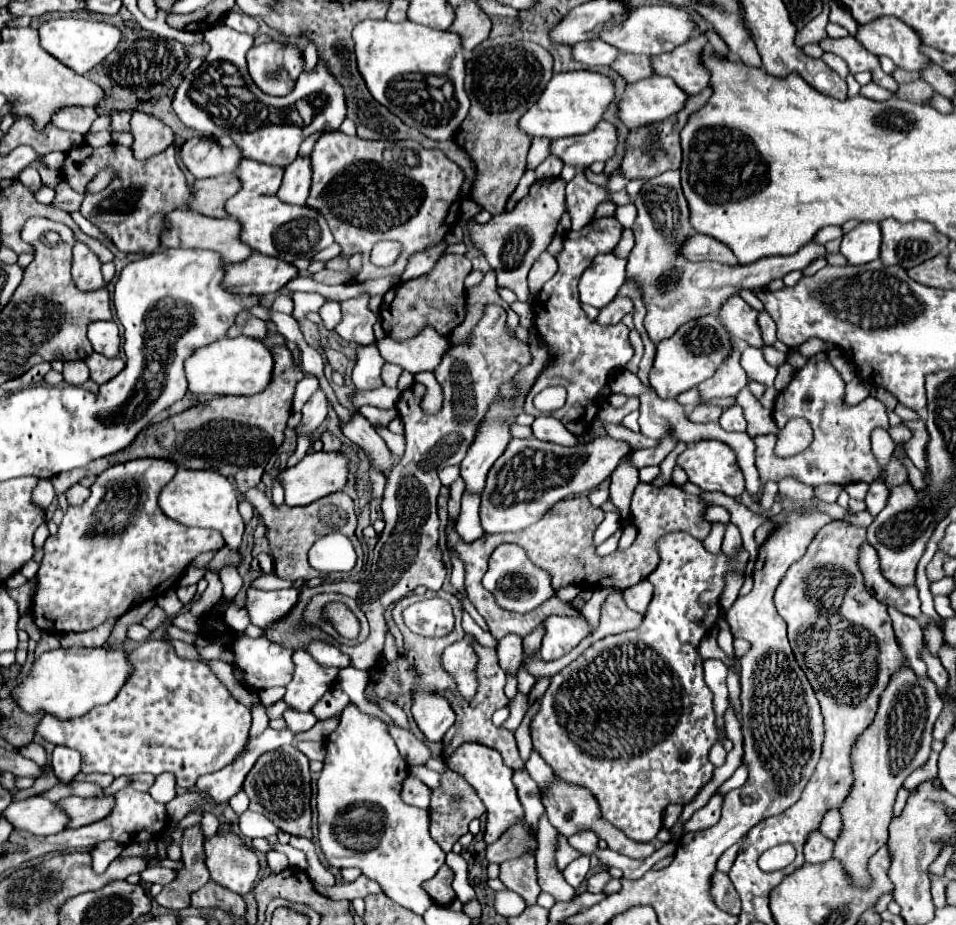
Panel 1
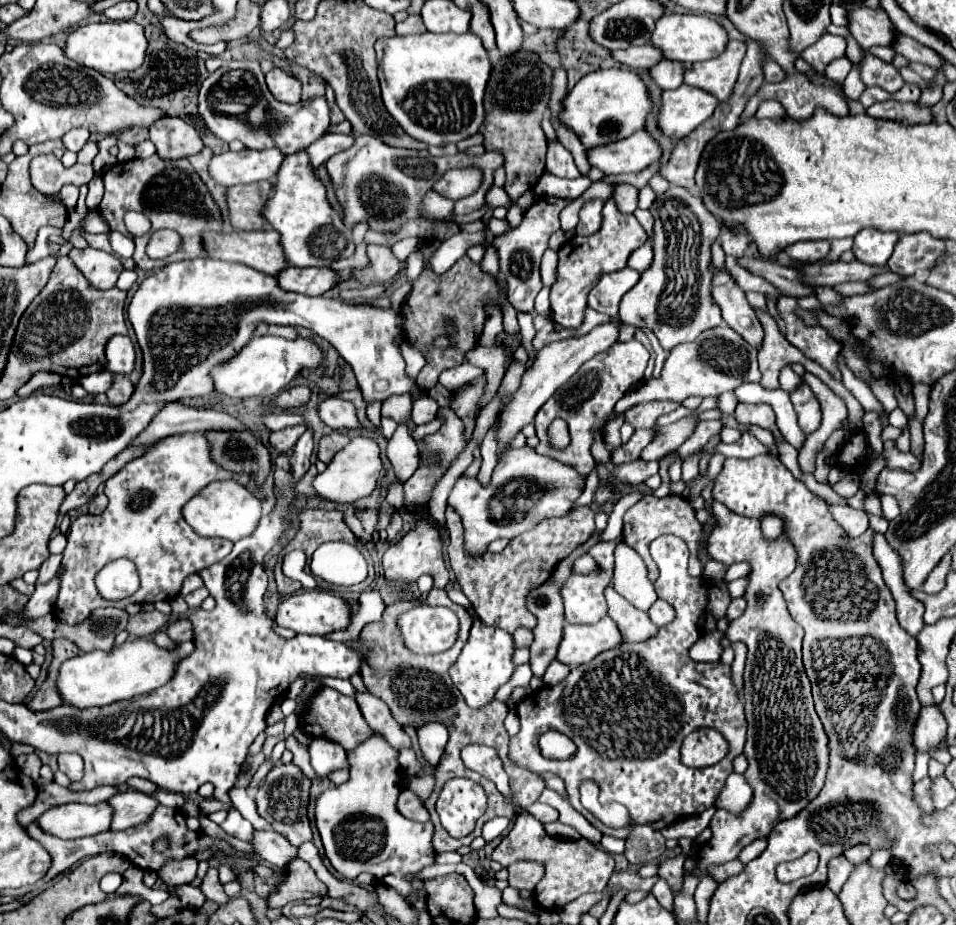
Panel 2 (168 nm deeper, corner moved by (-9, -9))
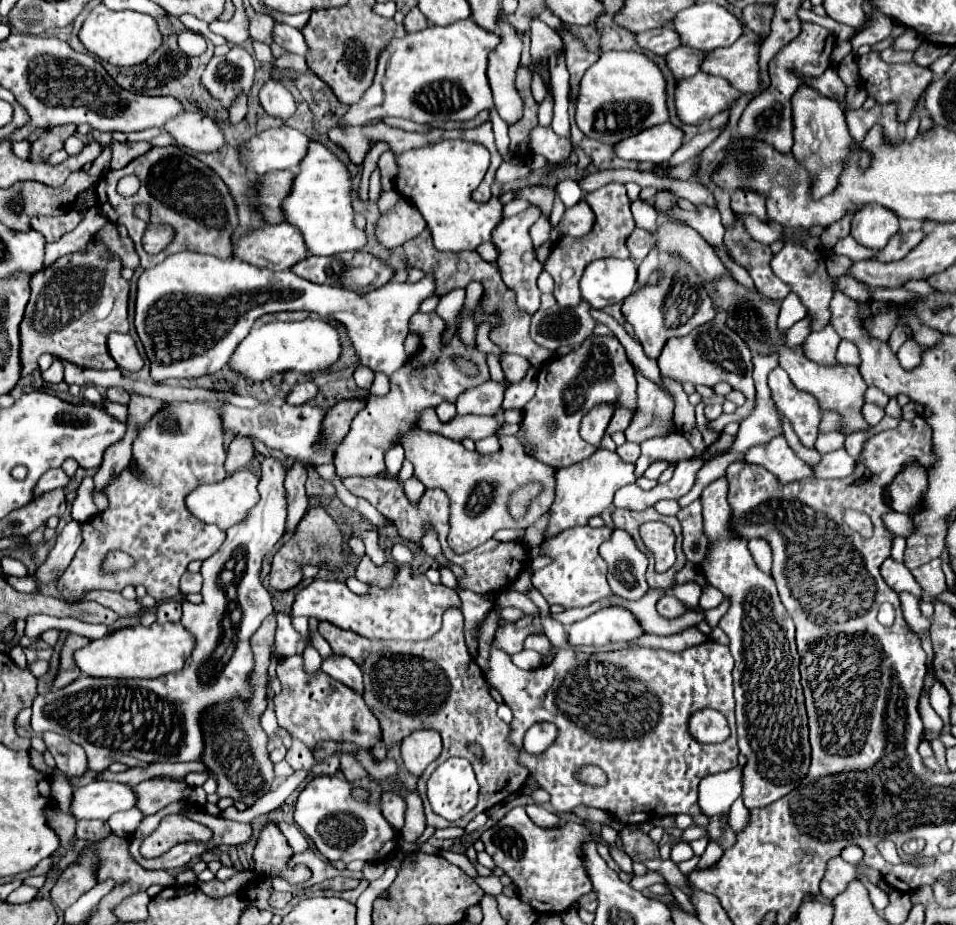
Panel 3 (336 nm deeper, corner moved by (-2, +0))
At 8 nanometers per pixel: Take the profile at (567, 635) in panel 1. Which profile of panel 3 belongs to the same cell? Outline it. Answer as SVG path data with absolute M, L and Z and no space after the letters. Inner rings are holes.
M604 607L568 629L572 645L600 647L614 641L632 641L640 635L644 635L644 629L640 629L636 617L622 607Z

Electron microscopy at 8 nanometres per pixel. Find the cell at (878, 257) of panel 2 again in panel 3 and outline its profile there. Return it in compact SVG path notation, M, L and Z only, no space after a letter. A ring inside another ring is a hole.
M864 205L852 219L852 237L870 249L882 249L898 233L898 217L882 205Z

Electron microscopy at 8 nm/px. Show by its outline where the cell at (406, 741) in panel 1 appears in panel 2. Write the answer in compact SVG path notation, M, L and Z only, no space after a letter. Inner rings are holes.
M357 692L355 698L357 698L361 714L367 720L367 724L371 726L371 730L381 734L395 750L411 748L409 734L405 732L403 726L399 726L395 722L395 718L391 716L391 710L387 708L387 704L383 700L375 698L373 694L361 694L361 692Z

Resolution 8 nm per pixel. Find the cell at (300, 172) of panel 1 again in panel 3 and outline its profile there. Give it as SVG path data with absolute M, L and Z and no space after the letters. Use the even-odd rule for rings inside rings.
M472 19L446 27L430 25L424 31L394 39L380 53L372 87L356 105L348 109L340 123L364 125L366 121L384 117L404 117L422 125L442 119L468 121L482 109L487 109L490 117L493 116L495 144L503 160L513 164L523 163L509 151L508 125L498 115L488 85L488 55L498 47L498 43L500 35L480 29L480 25L476 25Z

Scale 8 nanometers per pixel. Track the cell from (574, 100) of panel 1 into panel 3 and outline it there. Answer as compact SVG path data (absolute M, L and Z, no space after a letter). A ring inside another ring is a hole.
M606 51L592 67L586 69L580 81L576 123L590 139L616 145L634 133L666 123L668 117L664 73L642 53Z

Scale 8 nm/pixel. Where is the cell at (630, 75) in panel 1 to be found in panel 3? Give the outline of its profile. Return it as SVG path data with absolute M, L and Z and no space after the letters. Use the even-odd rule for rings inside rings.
M680 45L678 49L674 49L672 53L666 55L668 67L670 67L670 71L674 73L676 79L696 75L696 73L700 71L702 59L704 59L704 53L700 53L698 49L688 49L688 47L684 47L684 45Z

